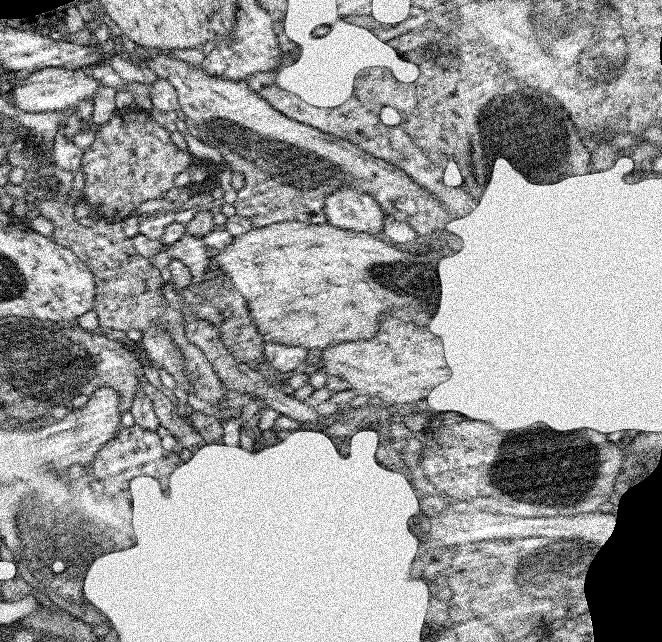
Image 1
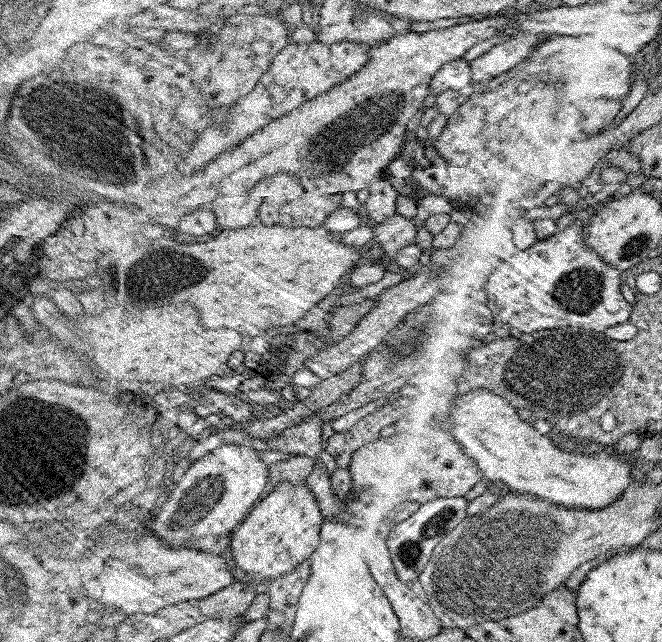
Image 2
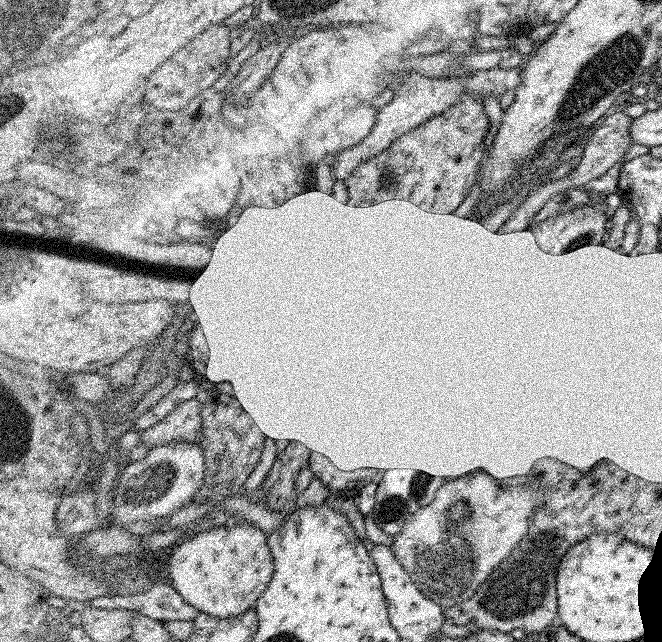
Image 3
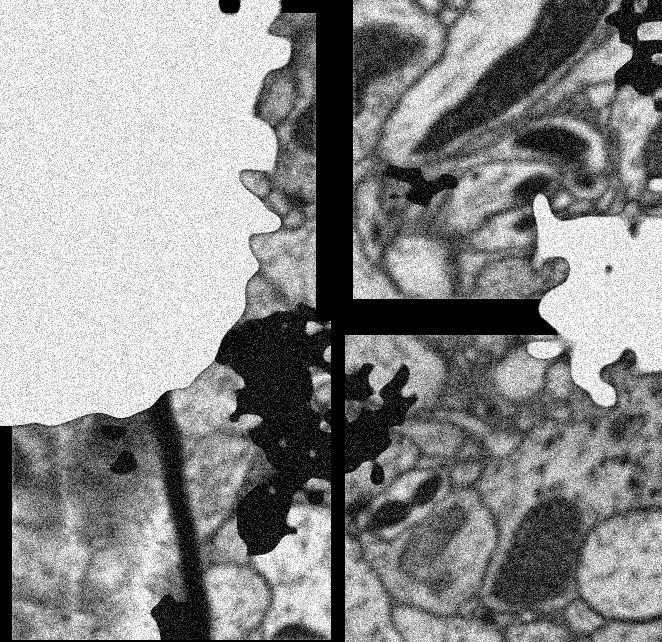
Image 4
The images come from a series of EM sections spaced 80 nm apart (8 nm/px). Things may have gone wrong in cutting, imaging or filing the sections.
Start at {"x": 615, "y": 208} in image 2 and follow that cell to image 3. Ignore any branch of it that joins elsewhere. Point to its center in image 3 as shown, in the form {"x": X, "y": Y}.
{"x": 569, "y": 238}

